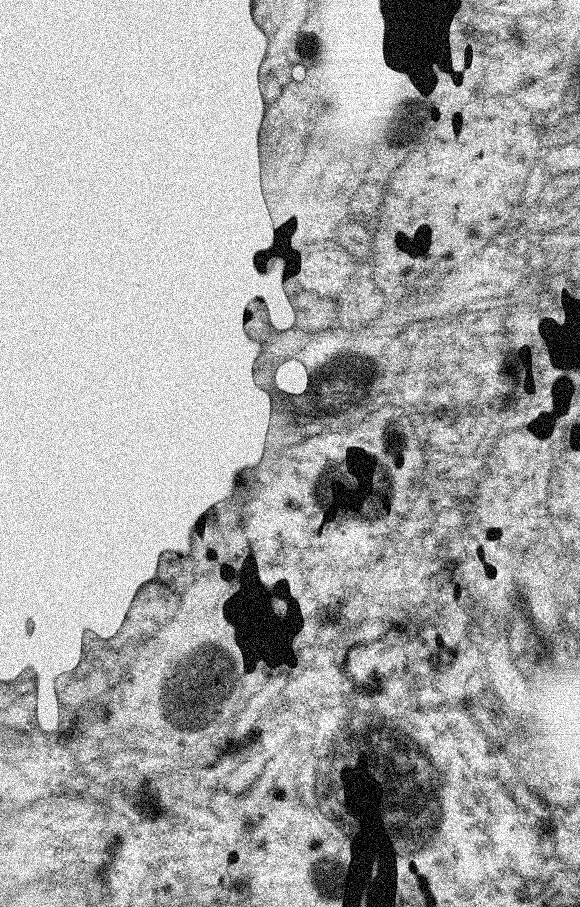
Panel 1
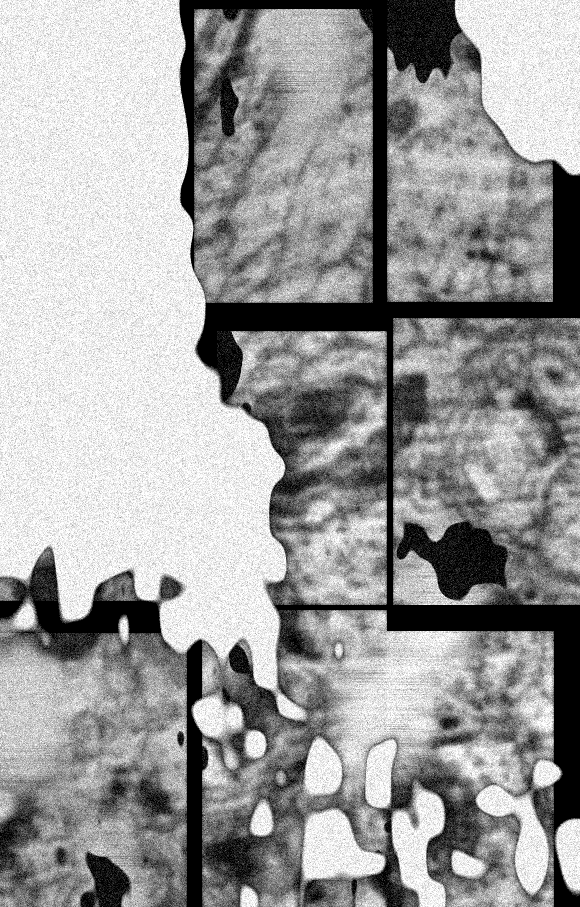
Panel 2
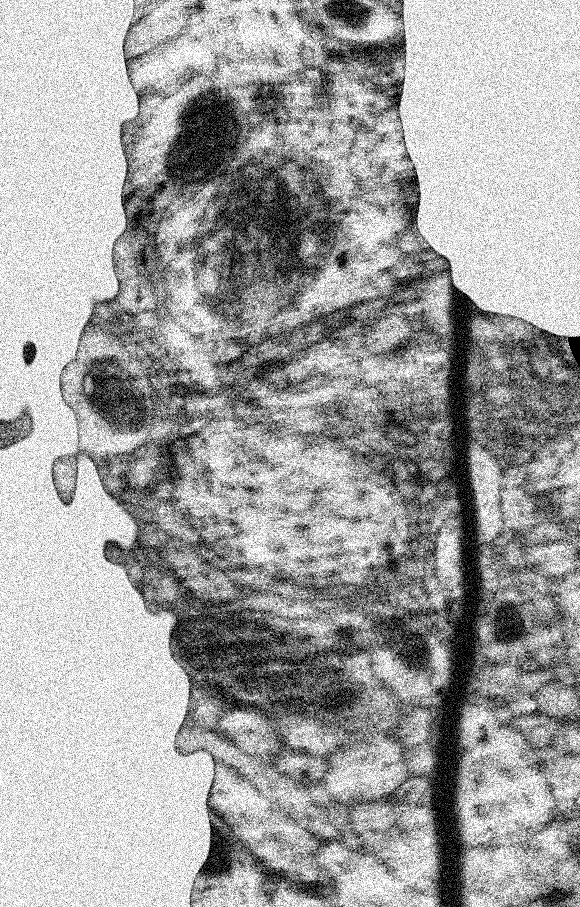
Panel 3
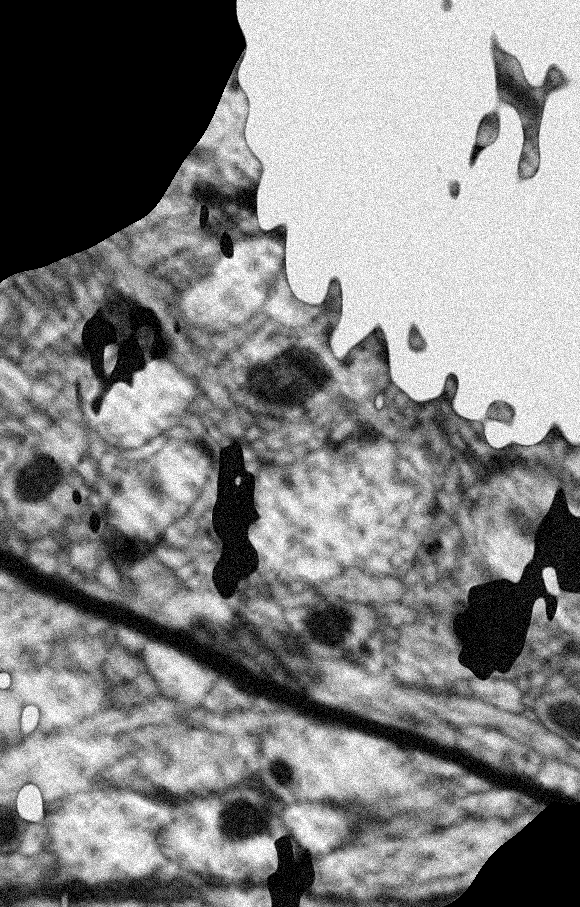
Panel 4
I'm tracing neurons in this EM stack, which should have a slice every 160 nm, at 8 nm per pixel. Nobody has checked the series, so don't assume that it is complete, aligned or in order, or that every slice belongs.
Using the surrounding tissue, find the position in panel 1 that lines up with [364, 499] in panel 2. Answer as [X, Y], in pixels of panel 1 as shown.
[309, 434]

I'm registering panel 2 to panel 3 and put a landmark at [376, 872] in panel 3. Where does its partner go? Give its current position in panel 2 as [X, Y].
[287, 213]

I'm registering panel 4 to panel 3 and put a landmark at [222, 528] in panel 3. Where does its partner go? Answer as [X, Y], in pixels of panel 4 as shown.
[352, 568]

